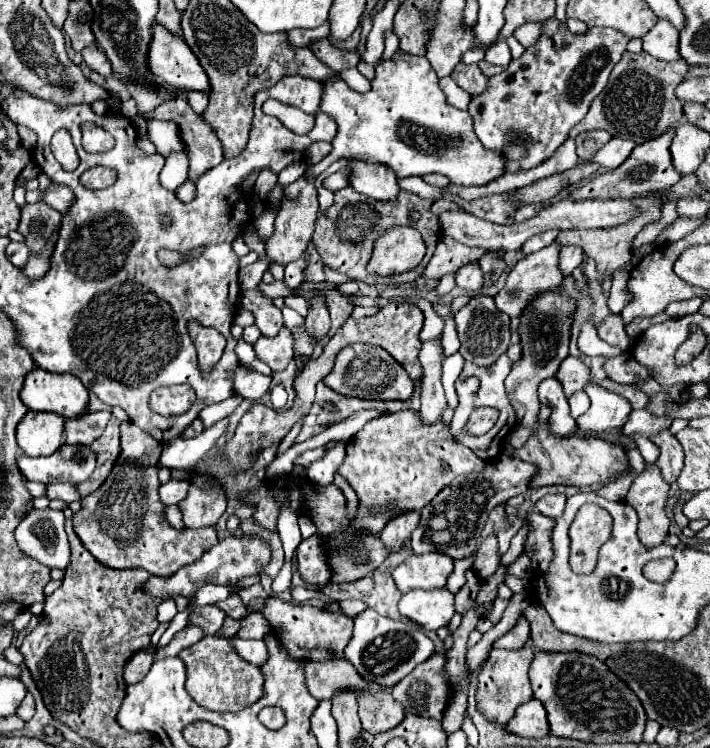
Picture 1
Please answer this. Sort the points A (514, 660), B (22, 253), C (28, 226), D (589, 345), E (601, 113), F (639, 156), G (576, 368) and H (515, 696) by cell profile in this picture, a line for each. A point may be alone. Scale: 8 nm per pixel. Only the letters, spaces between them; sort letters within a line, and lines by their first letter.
A H
B
C
D
E
F
G

